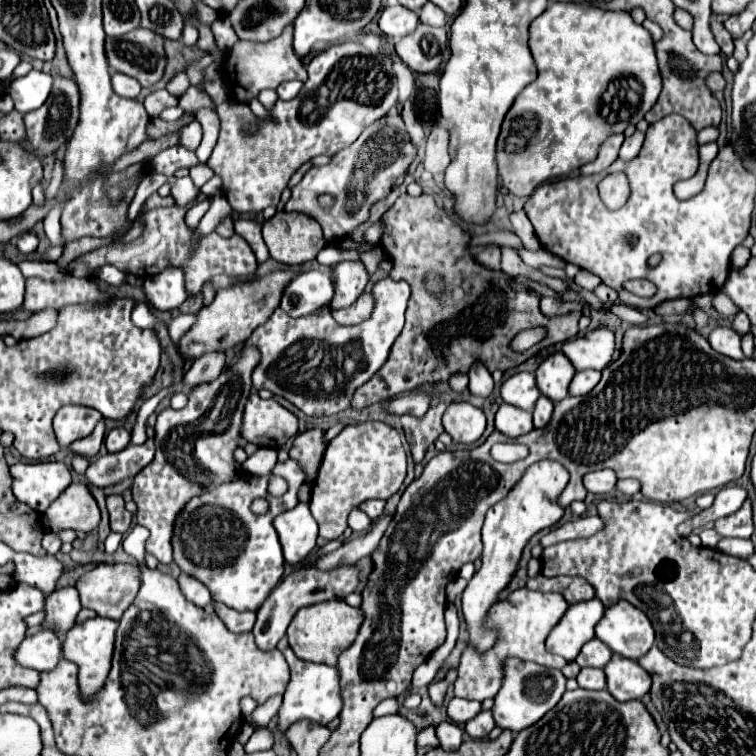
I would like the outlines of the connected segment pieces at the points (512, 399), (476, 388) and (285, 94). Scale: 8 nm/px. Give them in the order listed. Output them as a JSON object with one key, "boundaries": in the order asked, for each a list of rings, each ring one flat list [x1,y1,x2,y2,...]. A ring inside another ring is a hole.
{"boundaries":[[[518,372,518,374,510,376,508,380,504,380,500,394,506,404,512,404,512,406,518,406,524,410,532,410,536,400,540,398,534,374,530,374,530,372]],[[476,362,470,370,468,370,468,378,470,378,470,392,476,394,476,396,490,396,492,388,494,388,494,382,492,382,492,374,488,372,488,368,482,364,482,362]],[[292,80,292,82,284,82,284,84,280,84,280,86,276,88,276,92,278,92,278,98,280,98,280,100,292,100,294,96,298,96,300,88,302,88,302,82]]]}

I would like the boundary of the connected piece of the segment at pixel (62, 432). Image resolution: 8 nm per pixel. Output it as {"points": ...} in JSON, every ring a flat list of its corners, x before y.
{"points":[[64,406,54,416,54,432,56,440,62,448,68,448,72,442,86,438,96,422,102,418,98,410,88,406]]}

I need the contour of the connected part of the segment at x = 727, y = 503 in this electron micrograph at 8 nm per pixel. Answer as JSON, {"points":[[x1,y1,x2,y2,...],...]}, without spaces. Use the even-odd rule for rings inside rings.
{"points":[[726,486,726,488,722,488,716,494,714,504,694,516,694,528,698,528,698,524,714,522,718,518,734,514,742,506,742,502,746,500,746,496,748,496,748,492,742,486]]}

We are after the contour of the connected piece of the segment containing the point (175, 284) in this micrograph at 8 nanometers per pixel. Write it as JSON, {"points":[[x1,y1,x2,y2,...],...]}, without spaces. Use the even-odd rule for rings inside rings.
{"points":[[168,268,158,276,146,278,142,290,144,290,146,302,156,310,178,308,186,300,184,276,178,268]]}

